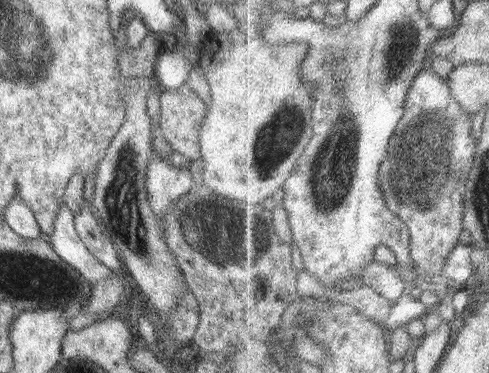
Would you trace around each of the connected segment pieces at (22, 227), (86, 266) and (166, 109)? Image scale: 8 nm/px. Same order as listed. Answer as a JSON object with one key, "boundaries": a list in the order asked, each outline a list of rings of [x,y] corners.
{"boundaries":[[[[14,198],[8,203],[1,217],[16,234],[24,238],[40,237],[40,227],[33,211],[21,200]]],[[[62,205],[54,217],[54,223],[52,223],[54,229],[52,229],[50,240],[48,240],[54,252],[92,284],[100,279],[112,277],[112,271],[84,246],[75,229],[74,216],[74,213]]],[[[163,90],[160,132],[165,139],[175,146],[175,151],[186,157],[190,162],[201,158],[199,132],[207,104],[190,92],[183,95]]]]}

